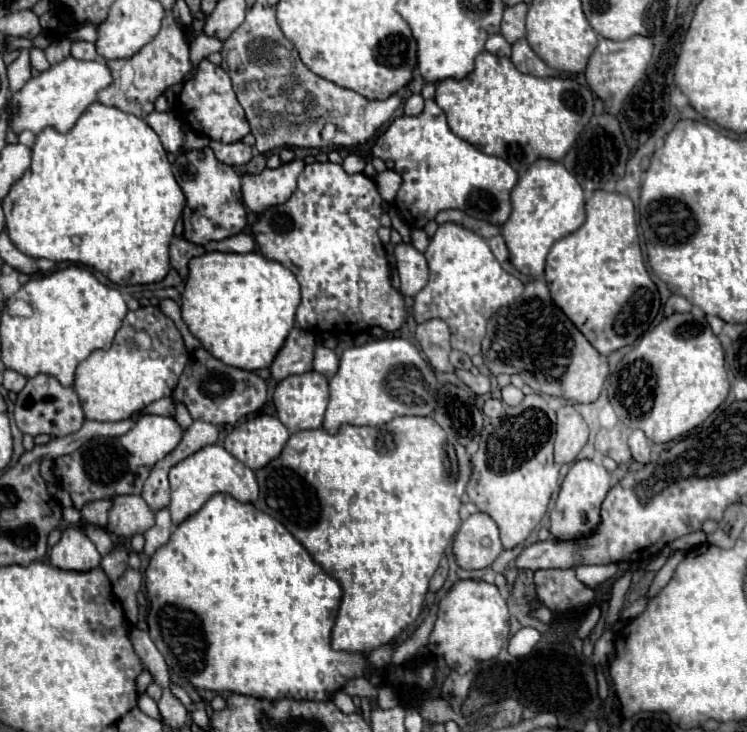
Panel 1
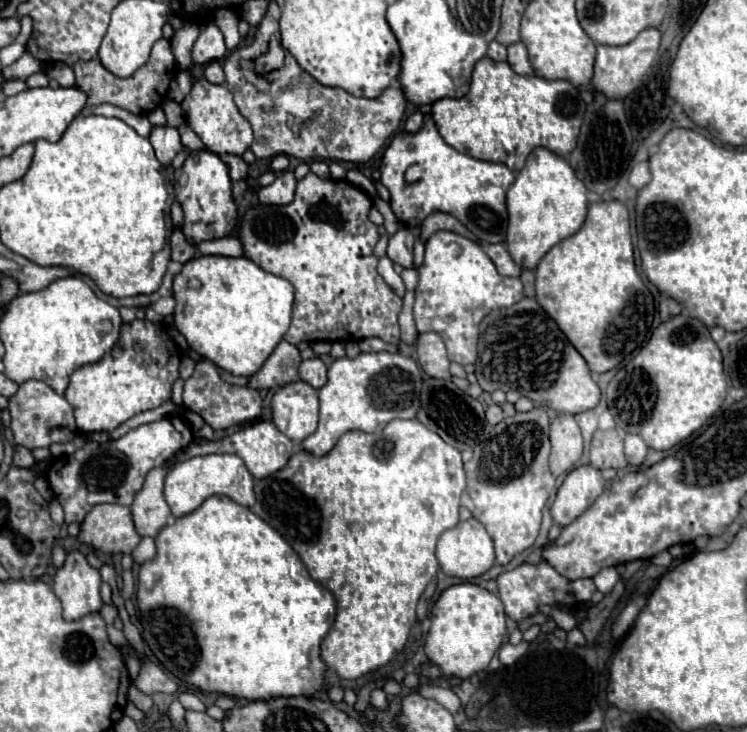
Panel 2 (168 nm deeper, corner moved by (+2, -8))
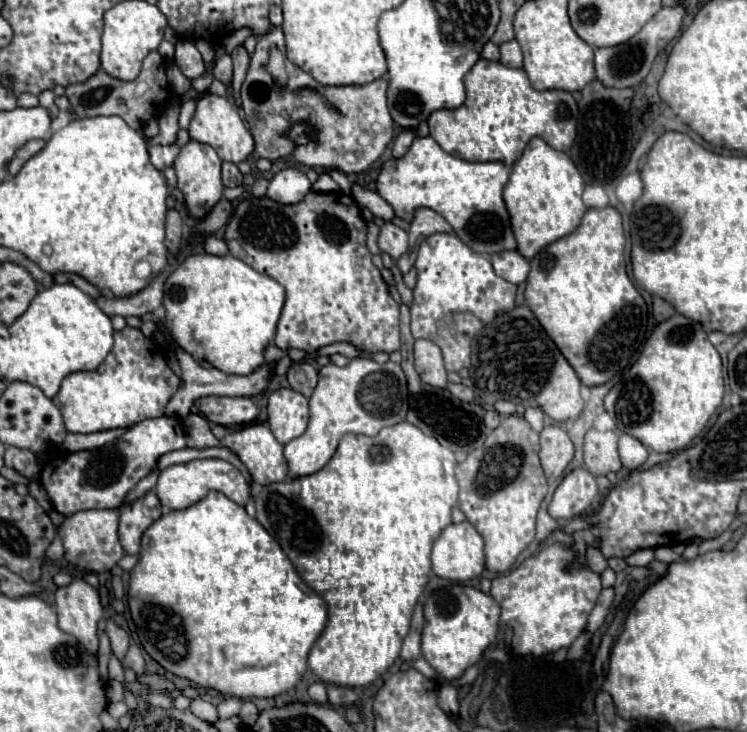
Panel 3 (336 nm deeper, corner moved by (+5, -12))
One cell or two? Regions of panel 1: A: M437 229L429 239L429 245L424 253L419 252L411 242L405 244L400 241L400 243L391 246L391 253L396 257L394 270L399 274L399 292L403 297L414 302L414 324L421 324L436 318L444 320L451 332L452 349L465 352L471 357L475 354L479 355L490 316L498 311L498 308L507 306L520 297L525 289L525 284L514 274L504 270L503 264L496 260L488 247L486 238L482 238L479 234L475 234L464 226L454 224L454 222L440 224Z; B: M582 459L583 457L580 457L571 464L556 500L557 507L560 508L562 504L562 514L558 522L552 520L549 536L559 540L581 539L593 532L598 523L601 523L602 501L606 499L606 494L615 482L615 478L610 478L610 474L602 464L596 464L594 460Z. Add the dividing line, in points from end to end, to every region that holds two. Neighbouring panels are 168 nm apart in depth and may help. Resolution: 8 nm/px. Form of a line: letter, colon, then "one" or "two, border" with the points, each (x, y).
A: two, border (424, 253), (428, 268), (427, 281), (411, 299)
B: one

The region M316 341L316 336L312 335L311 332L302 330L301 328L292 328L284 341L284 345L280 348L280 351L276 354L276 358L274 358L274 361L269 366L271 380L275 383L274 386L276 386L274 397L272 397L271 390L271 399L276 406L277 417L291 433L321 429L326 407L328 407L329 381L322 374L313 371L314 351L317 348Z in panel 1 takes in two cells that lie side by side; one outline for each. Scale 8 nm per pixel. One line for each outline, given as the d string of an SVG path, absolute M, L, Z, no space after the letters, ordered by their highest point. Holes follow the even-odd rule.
M292 328L284 345L269 366L272 382L285 380L287 376L313 371L316 336L301 328Z
M315 371L305 372L287 376L285 380L277 381L274 386L276 390L274 397L271 390L271 399L276 406L277 417L289 432L321 429L329 400L329 381L325 376Z

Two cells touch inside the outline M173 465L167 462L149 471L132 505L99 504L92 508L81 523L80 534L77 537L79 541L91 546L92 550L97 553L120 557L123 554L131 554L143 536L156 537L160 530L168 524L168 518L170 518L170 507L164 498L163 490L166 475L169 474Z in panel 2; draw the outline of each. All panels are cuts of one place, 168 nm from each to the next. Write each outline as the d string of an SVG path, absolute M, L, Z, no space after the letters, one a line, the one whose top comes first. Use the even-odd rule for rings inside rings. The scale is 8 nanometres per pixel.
M167 462L148 472L143 487L135 496L132 505L132 520L140 536L156 537L168 524L170 507L164 498L164 482L173 463Z
M99 504L82 521L77 538L97 553L120 557L131 554L142 537L136 531L129 506Z

